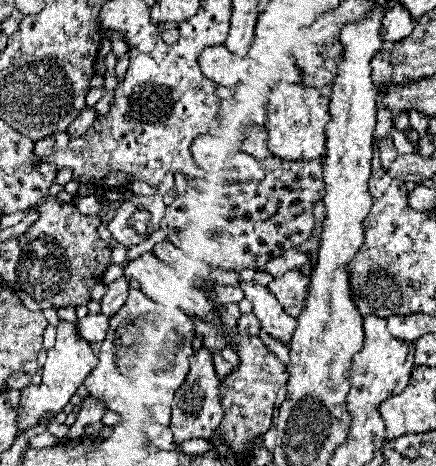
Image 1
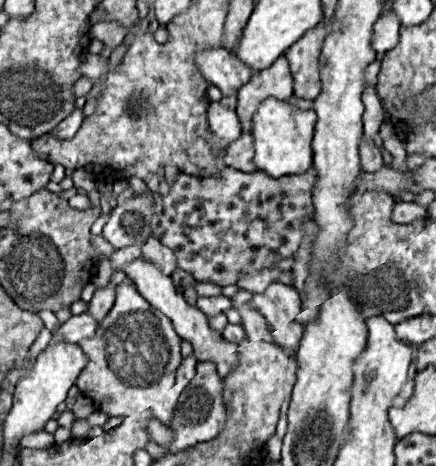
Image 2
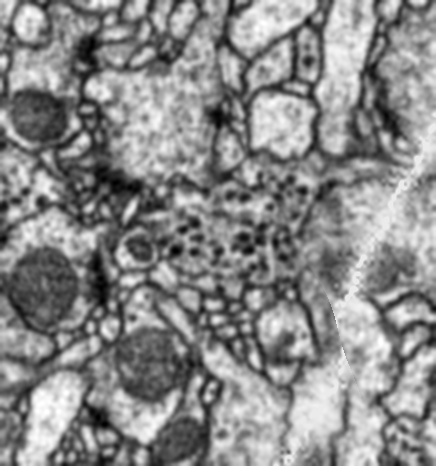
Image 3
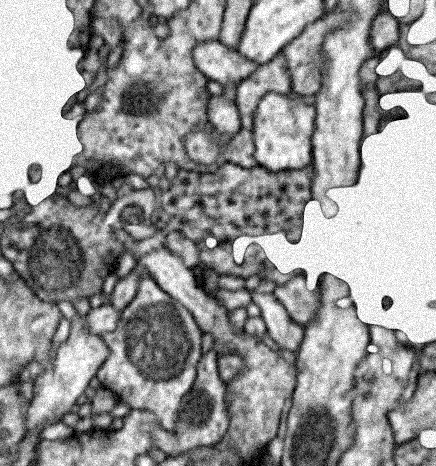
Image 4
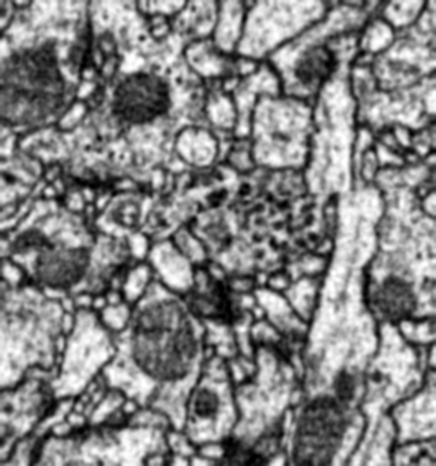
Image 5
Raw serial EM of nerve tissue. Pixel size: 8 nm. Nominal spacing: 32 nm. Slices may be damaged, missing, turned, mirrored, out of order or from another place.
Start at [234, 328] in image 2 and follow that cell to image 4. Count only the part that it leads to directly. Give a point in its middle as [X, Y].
[254, 328]

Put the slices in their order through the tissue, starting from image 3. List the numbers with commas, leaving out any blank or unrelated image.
3, 2, 4, 1, 5

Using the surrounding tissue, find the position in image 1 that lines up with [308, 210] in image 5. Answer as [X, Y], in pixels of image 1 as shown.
[296, 205]

